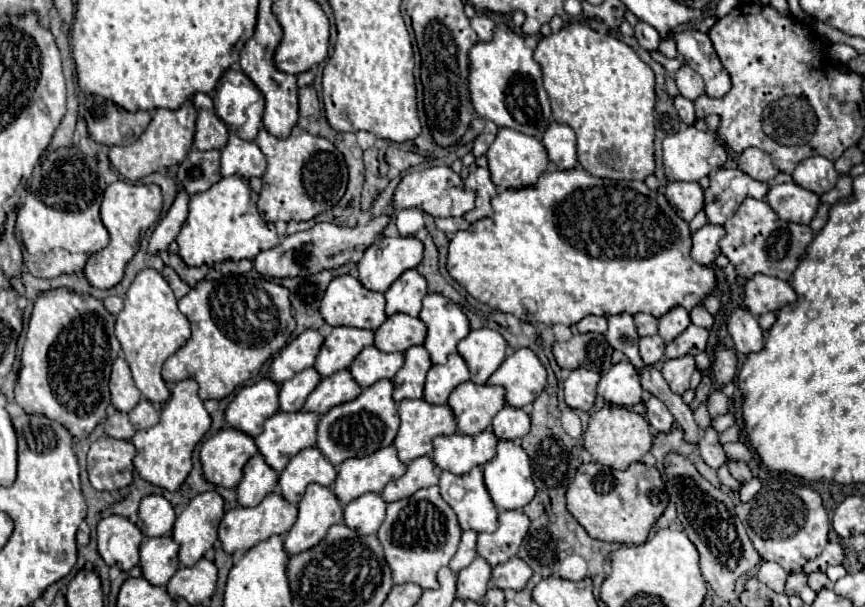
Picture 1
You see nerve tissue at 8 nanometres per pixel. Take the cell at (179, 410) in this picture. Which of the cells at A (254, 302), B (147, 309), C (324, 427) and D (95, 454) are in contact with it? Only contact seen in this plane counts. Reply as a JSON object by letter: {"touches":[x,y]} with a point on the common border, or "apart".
{"A":{"touches":[195,381]},"B":{"touches":[169,396]},"C":"apart","D":{"touches":[134,457]}}

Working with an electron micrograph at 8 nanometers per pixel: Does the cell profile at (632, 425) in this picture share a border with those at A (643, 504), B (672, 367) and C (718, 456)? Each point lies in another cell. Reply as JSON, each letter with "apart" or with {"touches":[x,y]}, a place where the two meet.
{"A":{"touches":[612,467]},"B":"apart","C":"apart"}

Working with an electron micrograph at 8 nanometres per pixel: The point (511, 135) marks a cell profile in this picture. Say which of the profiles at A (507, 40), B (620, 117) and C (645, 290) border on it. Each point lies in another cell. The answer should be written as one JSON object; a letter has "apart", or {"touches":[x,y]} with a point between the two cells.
{"A":{"touches":[521,131]},"B":"apart","C":{"touches":[524,187]}}

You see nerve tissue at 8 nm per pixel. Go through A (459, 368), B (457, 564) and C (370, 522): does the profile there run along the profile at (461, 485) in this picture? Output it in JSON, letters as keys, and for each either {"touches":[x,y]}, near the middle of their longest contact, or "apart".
{"A":"apart","B":{"touches":[471,529]},"C":"apart"}

